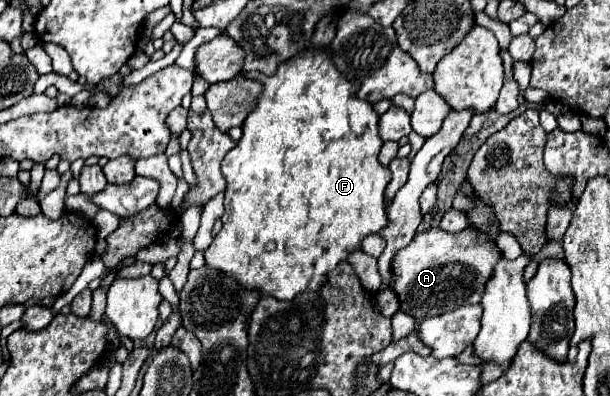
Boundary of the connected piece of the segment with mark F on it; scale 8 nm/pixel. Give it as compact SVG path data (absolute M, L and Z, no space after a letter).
M325 49L303 51L301 55L295 55L289 61L281 63L279 69L275 71L275 75L271 75L271 77L261 75L259 81L263 83L263 93L259 97L259 103L249 113L249 117L243 121L243 127L241 127L243 129L243 137L225 155L225 159L221 163L223 177L227 181L225 213L221 217L223 229L215 235L213 243L205 249L205 261L207 261L207 267L217 269L217 271L233 277L243 289L257 291L259 295L277 297L281 301L291 301L301 291L321 289L321 285L325 285L325 277L329 277L329 271L337 269L337 265L341 261L347 261L347 257L353 251L361 251L361 241L367 235L379 233L387 225L387 211L385 211L385 197L383 197L383 193L385 193L385 185L389 183L389 169L383 167L377 161L379 149L383 145L383 141L379 139L379 133L377 133L377 119L379 119L379 115L371 109L369 101L357 99L353 95L357 91L357 83L351 83L349 79L345 79L335 69L335 65L333 65L333 61L331 61L331 57L329 57L329 53Z

